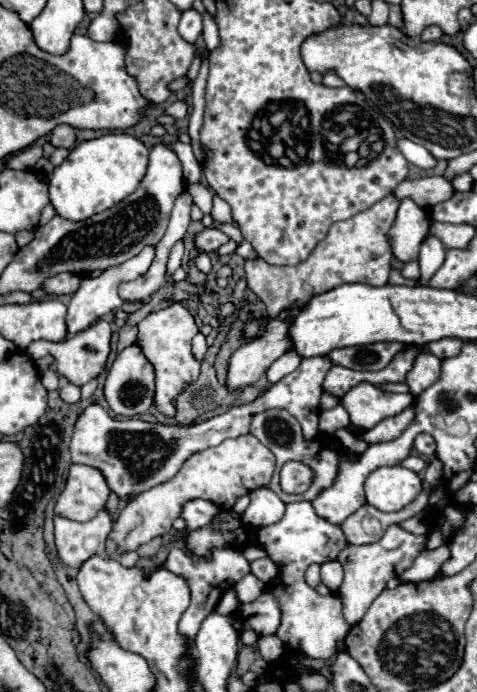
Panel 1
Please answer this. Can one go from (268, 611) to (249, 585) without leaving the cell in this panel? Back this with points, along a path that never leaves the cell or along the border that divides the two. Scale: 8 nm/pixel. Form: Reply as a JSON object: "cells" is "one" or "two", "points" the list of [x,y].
{"cells":"two","points":[[234,588],[237,591],[238,599],[242,603],[251,603],[252,601],[255,601],[267,588]]}

